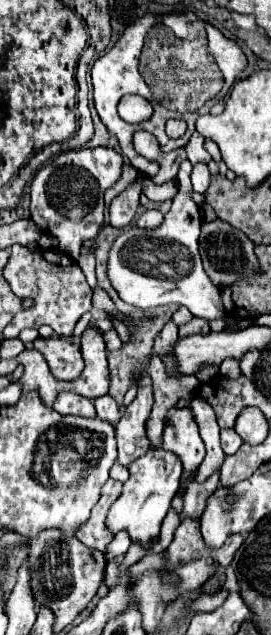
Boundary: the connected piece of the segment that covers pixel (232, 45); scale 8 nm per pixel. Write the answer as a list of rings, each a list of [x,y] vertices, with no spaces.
[[[206,24],[206,34],[210,40],[210,54],[214,56],[214,60],[218,60],[218,68],[224,79],[224,86],[217,97],[224,97],[248,62],[246,62],[244,52],[240,50],[240,46],[234,40],[224,38],[224,34],[218,28]]]

